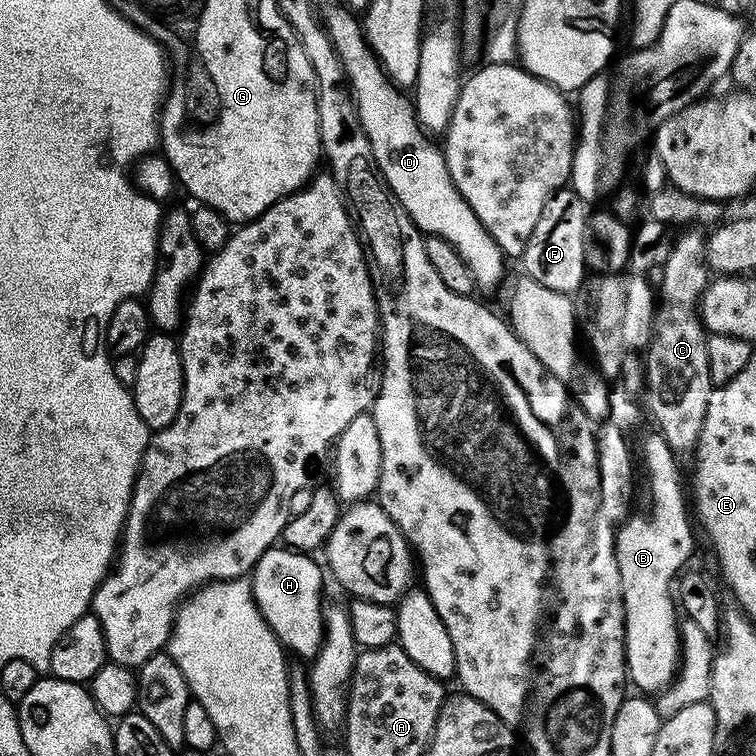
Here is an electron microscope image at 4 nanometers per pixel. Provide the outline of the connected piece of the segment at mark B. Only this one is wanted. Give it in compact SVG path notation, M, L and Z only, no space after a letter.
M658 430L651 431L641 438L640 448L638 444L638 460L642 465L643 479L644 476L648 479L648 500L652 505L649 506L648 512L642 513L641 516L639 514L629 516L614 532L618 574L624 595L626 676L631 683L633 680L640 687L637 689L644 694L656 694L667 688L676 679L680 666L680 629L678 604L674 599L674 577L685 567L684 559L692 552L693 524L690 519L690 504L686 499L686 484L685 481L684 484L680 481L680 468L676 465L677 453L673 452L662 433Z

